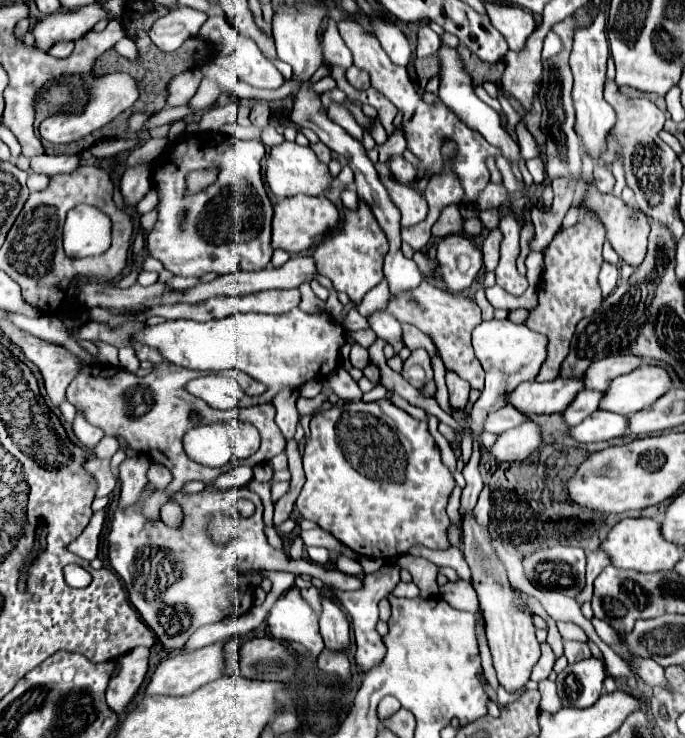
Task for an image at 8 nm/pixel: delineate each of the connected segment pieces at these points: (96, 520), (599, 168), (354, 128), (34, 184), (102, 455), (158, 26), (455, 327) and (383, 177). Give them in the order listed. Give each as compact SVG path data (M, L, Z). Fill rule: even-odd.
M98 511L92 515L92 519L90 519L88 527L82 531L82 535L76 537L68 545L68 549L86 561L92 561L98 555L98 539L100 539L102 525L104 525L104 511Z
M596 165L594 167L594 179L596 179L596 187L602 193L610 193L614 187L614 175L606 165Z
M330 105L330 109L328 109L328 117L330 117L336 125L340 125L344 131L348 131L352 137L362 139L364 129L356 123L356 119L352 117L352 113L350 113L348 109L344 109L344 107L340 107L340 105Z
M30 173L30 177L28 177L28 189L30 191L42 191L46 185L48 185L48 177L46 175Z
M104 437L96 447L94 447L94 457L98 459L110 459L118 451L118 439L116 437Z
M180 5L176 9L170 9L160 19L156 19L148 35L160 51L170 53L176 51L186 39L198 37L198 31L206 19L206 13Z
M424 279L416 289L390 297L388 311L400 323L410 323L410 325L416 325L420 331L424 331L436 343L446 369L456 371L462 379L466 379L470 383L472 389L478 389L478 391L484 389L484 369L482 369L480 361L476 359L472 341L470 341L472 329L482 321L480 307L476 305L474 299L464 297L460 293L456 293L456 295L448 293L444 289L434 287L432 283L428 283Z
M376 163L376 171L380 173L380 181L384 181L384 187L388 189L388 195L392 197L392 203L400 209L400 227L410 227L422 221L428 213L428 205L424 197L412 187L396 181L390 175L390 169L386 163Z

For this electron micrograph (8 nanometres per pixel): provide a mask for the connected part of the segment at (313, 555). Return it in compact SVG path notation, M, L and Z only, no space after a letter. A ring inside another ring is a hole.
M308 547L306 553L308 553L308 557L310 557L314 563L318 563L318 565L324 565L324 563L328 561L328 549L322 549L322 547Z

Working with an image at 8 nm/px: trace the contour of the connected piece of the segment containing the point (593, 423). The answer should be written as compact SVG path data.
M596 411L586 417L580 425L570 427L568 435L580 443L608 441L614 437L622 437L628 433L628 421L610 411Z

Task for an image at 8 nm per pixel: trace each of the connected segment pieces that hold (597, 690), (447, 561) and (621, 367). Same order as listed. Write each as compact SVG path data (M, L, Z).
M590 657L568 665L562 673L558 673L556 687L564 707L590 707L602 695L604 681L604 663Z
M414 545L408 555L416 555L416 557L424 557L440 567L454 567L458 571L458 575L466 581L472 579L472 573L462 557L462 551L456 549L456 547L448 547L448 549L428 549L424 545Z
M617 353L616 355L608 355L602 359L594 360L592 365L588 367L588 371L584 373L582 381L584 381L584 389L594 389L594 391L606 391L608 383L624 373L630 373L632 369L640 367L642 359L634 357L630 354Z

